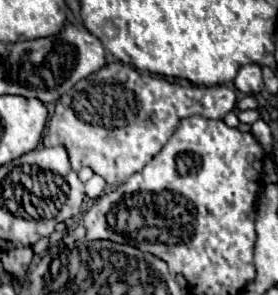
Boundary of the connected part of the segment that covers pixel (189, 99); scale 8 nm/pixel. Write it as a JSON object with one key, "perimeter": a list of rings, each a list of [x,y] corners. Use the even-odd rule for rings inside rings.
{"perimeter":[[[113,62],[61,96],[51,116],[49,130],[43,136],[43,144],[63,146],[75,172],[89,166],[95,174],[103,176],[105,182],[117,186],[139,172],[163,148],[179,126],[179,120],[187,116],[221,120],[235,104],[237,98],[229,86],[183,86],[161,76],[139,74],[131,66]]]}

